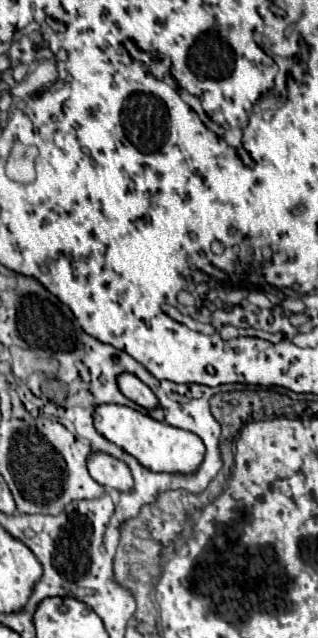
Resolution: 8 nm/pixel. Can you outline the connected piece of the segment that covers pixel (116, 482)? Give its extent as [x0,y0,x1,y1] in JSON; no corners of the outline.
[88,452,134,492]

